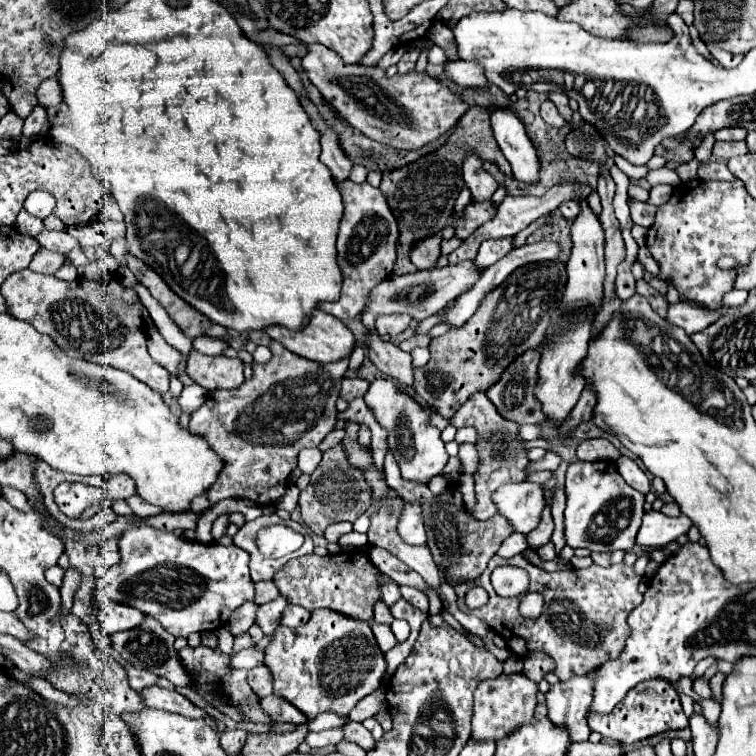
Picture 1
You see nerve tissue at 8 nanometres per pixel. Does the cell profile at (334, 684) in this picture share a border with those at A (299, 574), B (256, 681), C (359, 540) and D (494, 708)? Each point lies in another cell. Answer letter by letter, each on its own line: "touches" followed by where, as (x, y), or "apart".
A: touches (341, 612)
B: touches (271, 677)
C: apart
D: apart

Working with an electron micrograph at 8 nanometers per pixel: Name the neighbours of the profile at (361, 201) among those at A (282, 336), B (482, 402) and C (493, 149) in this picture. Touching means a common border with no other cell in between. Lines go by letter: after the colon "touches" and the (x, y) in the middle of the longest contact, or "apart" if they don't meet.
A: touches (332, 314)
B: apart
C: touches (397, 225)

